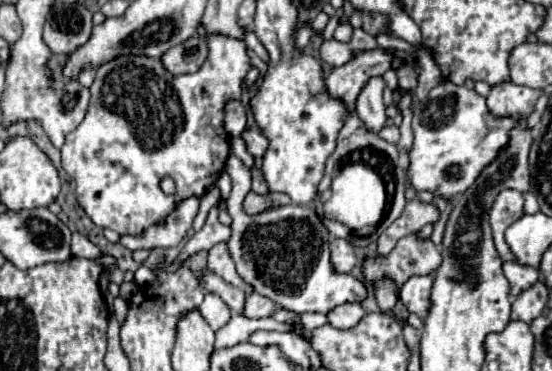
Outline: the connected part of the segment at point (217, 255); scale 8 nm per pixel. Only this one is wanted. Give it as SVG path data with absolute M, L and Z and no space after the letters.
M218 243L218 245L214 245L214 247L208 251L208 271L216 273L218 277L222 277L222 279L224 279L226 283L230 283L230 285L244 289L246 293L252 293L252 291L254 291L254 287L252 287L250 283L246 283L246 281L238 275L236 267L234 267L234 259L232 259L232 255L228 253L228 245L226 245L226 243Z

